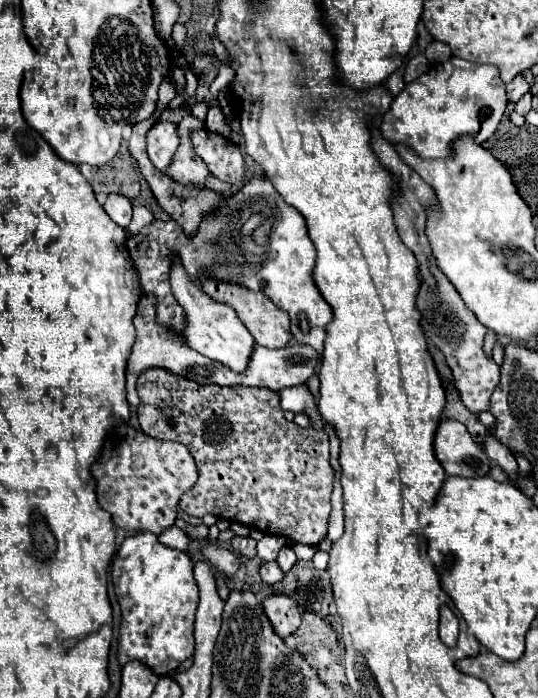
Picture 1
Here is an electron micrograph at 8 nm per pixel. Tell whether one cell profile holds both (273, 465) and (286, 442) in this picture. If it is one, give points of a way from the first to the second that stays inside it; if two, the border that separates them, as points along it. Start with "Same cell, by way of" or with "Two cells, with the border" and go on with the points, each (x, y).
Same cell, by way of (281, 453)

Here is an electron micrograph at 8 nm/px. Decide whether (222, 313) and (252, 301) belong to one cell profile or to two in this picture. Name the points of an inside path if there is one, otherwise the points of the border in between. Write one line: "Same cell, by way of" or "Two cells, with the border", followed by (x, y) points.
Two cells, with the border (205, 292), (214, 300), (219, 300), (228, 304), (228, 306), (232, 306), (236, 310), (238, 318), (242, 320), (248, 332), (250, 332)

